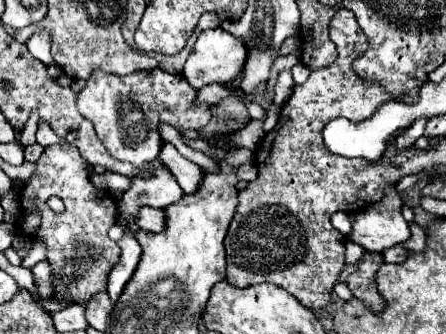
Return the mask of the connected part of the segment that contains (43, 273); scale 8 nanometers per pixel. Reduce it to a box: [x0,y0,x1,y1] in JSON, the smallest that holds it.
[32,261,54,297]

